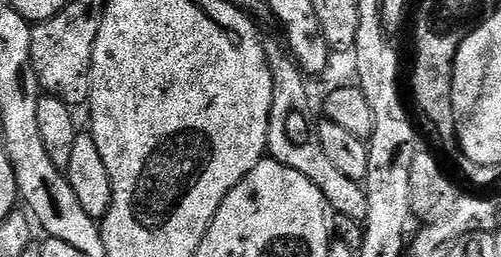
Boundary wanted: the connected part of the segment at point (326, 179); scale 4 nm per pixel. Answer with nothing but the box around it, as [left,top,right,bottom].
[268,49,368,223]

